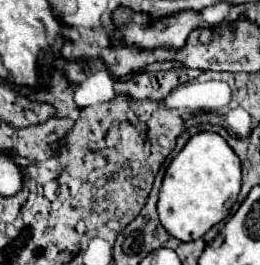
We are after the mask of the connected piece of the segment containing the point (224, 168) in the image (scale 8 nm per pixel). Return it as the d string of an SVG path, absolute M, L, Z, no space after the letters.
M210 132L196 134L188 140L184 150L174 156L166 168L160 188L158 214L162 226L180 242L194 242L202 238L214 224L224 220L240 192L240 160L232 148Z

